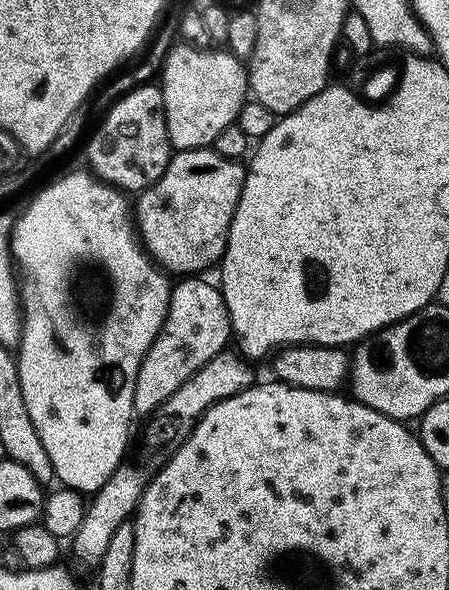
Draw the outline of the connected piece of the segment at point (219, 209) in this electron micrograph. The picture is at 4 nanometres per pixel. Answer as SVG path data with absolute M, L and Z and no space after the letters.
M199 147L189 151L176 151L169 158L166 173L162 173L162 177L158 177L154 185L139 192L140 204L136 203L134 207L135 226L143 248L165 272L177 271L177 276L192 277L197 273L204 273L207 267L215 268L224 258L228 230L242 197L245 174L243 162L223 159L215 149Z

